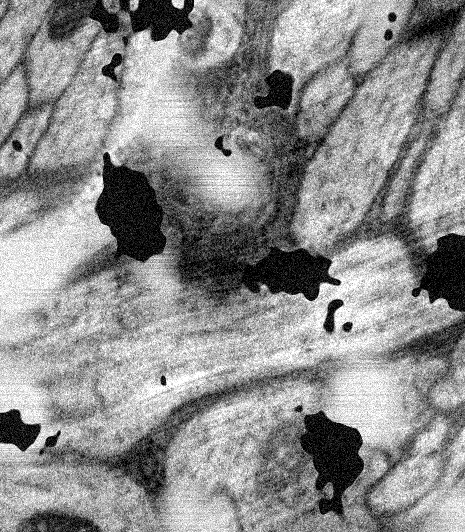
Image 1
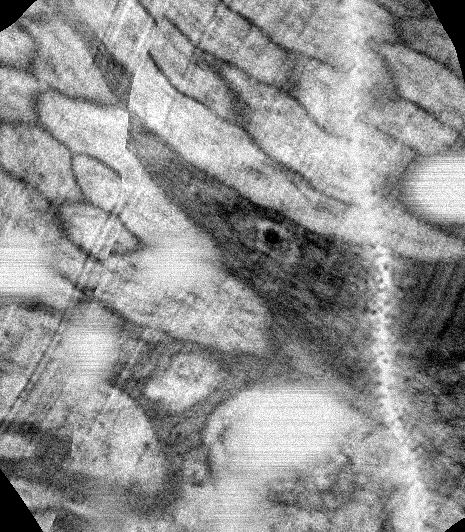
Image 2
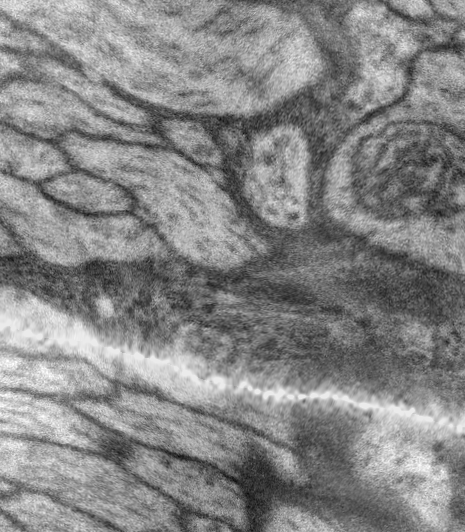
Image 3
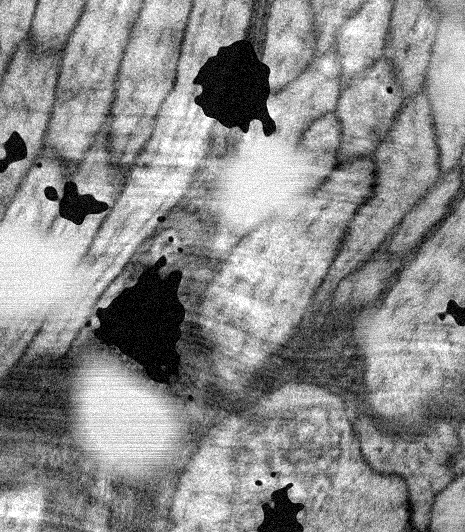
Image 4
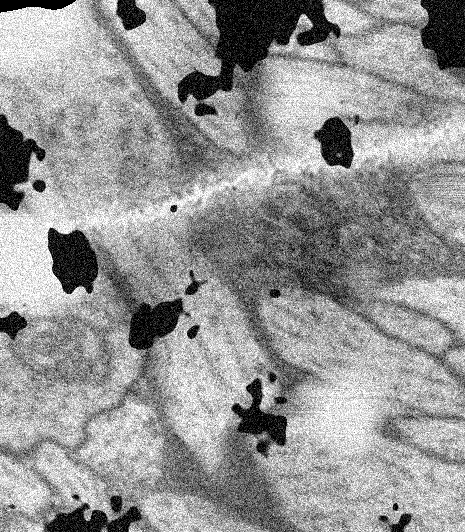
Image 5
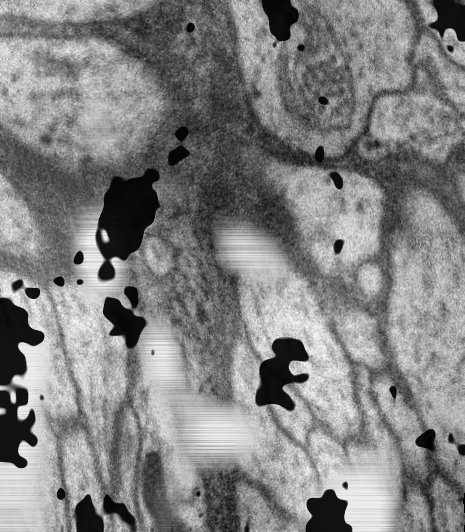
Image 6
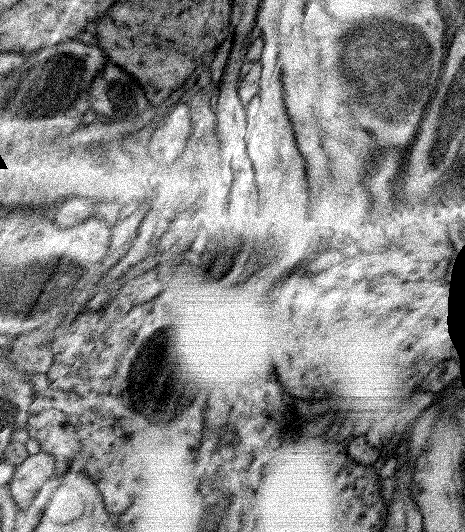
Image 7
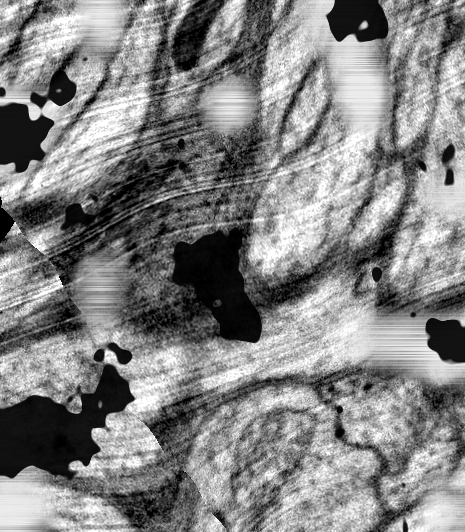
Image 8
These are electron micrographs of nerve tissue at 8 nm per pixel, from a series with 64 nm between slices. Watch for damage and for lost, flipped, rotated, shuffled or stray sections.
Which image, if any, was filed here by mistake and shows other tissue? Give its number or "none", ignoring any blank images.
7

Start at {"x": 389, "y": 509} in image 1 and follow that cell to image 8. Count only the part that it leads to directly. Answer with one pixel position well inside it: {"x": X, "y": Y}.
{"x": 429, "y": 466}

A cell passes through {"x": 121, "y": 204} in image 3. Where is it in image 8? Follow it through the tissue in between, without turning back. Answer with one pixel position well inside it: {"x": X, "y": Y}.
{"x": 308, "y": 112}

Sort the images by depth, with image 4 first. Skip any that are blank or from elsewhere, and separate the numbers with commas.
4, 2, 3, 6, 8, 5, 1

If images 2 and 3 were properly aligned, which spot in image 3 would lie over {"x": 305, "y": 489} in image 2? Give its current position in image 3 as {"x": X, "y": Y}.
{"x": 460, "y": 155}

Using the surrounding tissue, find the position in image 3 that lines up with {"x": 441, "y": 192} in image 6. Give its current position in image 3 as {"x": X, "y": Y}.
{"x": 305, "y": 28}

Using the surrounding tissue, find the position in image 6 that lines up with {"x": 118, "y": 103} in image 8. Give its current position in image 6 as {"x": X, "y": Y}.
{"x": 105, "y": 396}

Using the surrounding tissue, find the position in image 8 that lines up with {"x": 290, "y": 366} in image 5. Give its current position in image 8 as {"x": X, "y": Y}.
{"x": 339, "y": 239}

